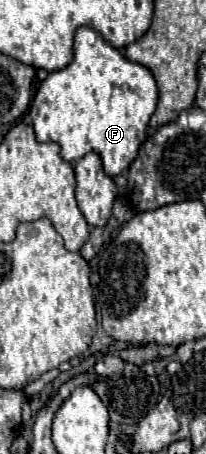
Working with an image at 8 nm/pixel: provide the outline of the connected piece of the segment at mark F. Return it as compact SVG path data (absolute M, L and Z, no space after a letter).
M81 26L75 32L73 42L73 62L63 70L51 72L39 86L33 102L29 106L29 116L33 120L35 138L39 142L57 142L61 146L61 158L65 162L77 162L91 150L101 156L103 170L107 176L117 176L129 168L135 160L139 144L147 136L147 124L157 106L157 84L151 72L135 62L129 62L123 52L109 46L95 30Z

